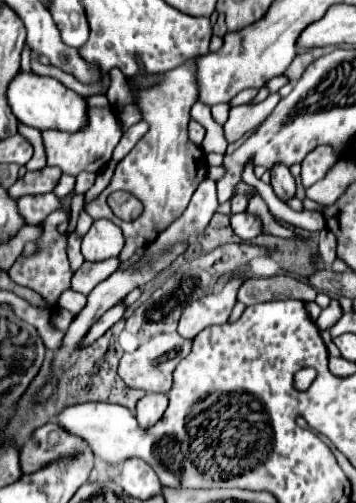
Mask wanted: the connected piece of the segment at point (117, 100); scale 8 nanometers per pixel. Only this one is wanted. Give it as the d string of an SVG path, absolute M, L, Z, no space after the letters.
M117 68L110 71L112 82L106 92L106 97L113 107L124 106L134 103L134 96L130 91L127 80Z

